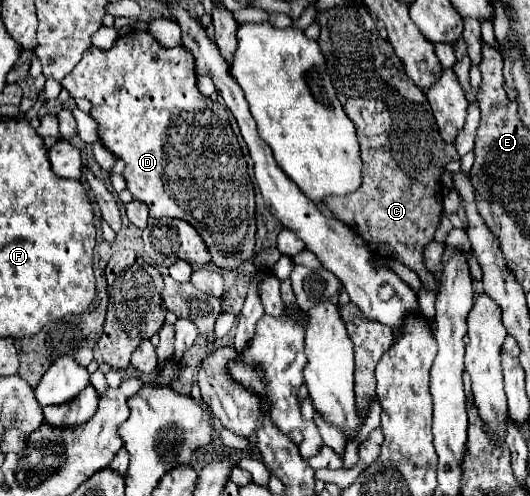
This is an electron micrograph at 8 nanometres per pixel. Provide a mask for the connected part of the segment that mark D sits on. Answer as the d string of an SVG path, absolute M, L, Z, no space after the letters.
M131 31L123 37L119 37L115 41L115 45L107 51L103 49L97 49L97 47L89 47L85 53L83 53L83 59L77 63L77 67L71 71L71 75L67 75L67 79L63 79L63 87L71 93L73 99L89 99L91 101L91 117L95 119L97 123L97 135L101 139L101 143L115 155L119 157L123 163L125 163L125 169L123 169L123 177L127 181L127 189L131 191L133 199L139 199L139 201L145 201L147 207L149 207L149 217L177 217L177 219L183 219L187 223L191 223L197 233L201 235L201 239L205 241L211 257L213 257L213 263L217 267L223 267L223 269L237 269L241 267L245 261L249 261L253 255L255 255L255 191L253 191L253 183L251 183L251 177L247 173L247 161L243 159L243 151L241 151L241 145L231 129L231 123L229 123L229 111L219 105L217 101L211 101L209 97L201 95L199 89L197 89L197 73L195 73L195 59L193 55L185 49L185 47L163 47L155 41L155 37L147 31Z

